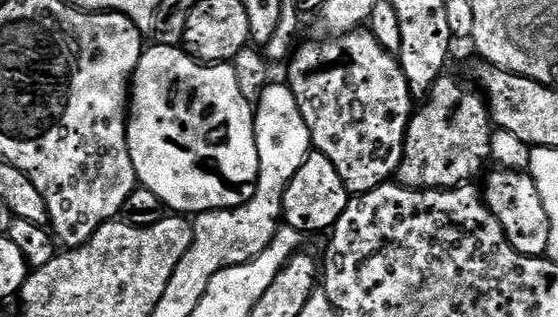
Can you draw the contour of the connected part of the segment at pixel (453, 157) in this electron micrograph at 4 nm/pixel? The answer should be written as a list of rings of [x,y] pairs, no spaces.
[[[444,73],[425,97],[423,108],[412,114],[407,126],[407,136],[403,142],[403,160],[397,172],[400,187],[408,187],[414,191],[450,191],[453,187],[461,187],[472,182],[474,175],[482,176],[483,162],[491,159],[491,136],[493,124],[491,113],[487,110],[487,101],[478,90],[470,91],[462,87],[451,73]]]

